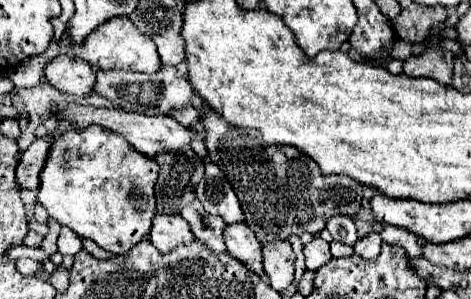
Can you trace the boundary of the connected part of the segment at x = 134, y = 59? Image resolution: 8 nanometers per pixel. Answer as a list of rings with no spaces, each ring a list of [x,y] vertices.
[[[112,18],[110,22],[98,26],[98,30],[94,30],[94,34],[86,36],[86,42],[80,48],[72,46],[72,44],[68,46],[66,40],[60,46],[68,54],[84,58],[96,70],[132,70],[132,72],[154,74],[162,68],[154,42],[148,36],[140,34],[138,28],[134,28],[134,24],[128,18]]]

